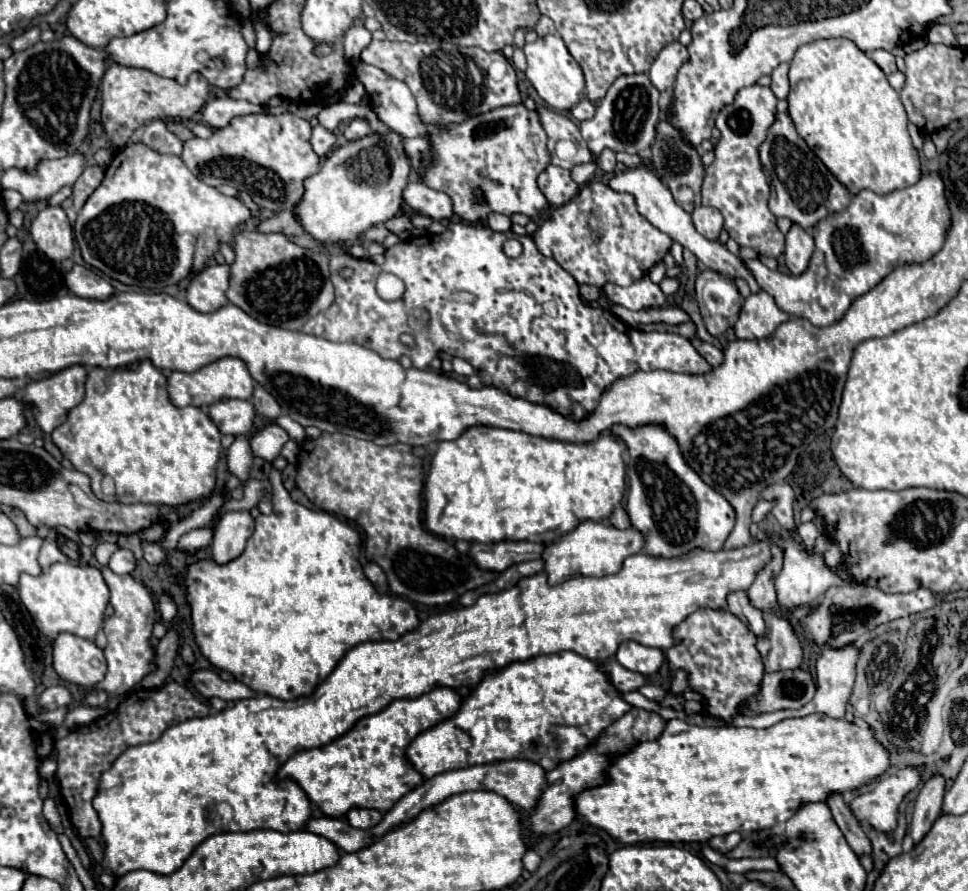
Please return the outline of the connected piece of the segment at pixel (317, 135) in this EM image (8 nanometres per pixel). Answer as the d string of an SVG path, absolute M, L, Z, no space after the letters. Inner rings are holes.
M317 125L313 129L313 137L311 137L311 145L313 145L313 151L319 155L319 157L325 157L333 145L335 145L335 133L333 131L327 131L323 125Z

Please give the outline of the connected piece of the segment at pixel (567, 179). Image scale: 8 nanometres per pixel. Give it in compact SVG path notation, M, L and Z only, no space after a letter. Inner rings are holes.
M549 165L539 177L539 189L543 191L543 195L547 197L551 205L559 207L559 205L569 203L577 195L579 185L571 179L569 169Z

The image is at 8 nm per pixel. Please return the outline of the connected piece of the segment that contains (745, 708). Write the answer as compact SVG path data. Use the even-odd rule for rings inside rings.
M789 669L765 673L759 693L745 699L739 707L739 715L761 715L779 709L801 709L813 699L817 683L813 675L805 669Z

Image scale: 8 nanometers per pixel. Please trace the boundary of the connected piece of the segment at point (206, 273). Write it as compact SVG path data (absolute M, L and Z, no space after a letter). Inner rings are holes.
M229 265L205 267L189 283L187 303L201 313L213 313L229 303L225 297L227 289L229 289Z

